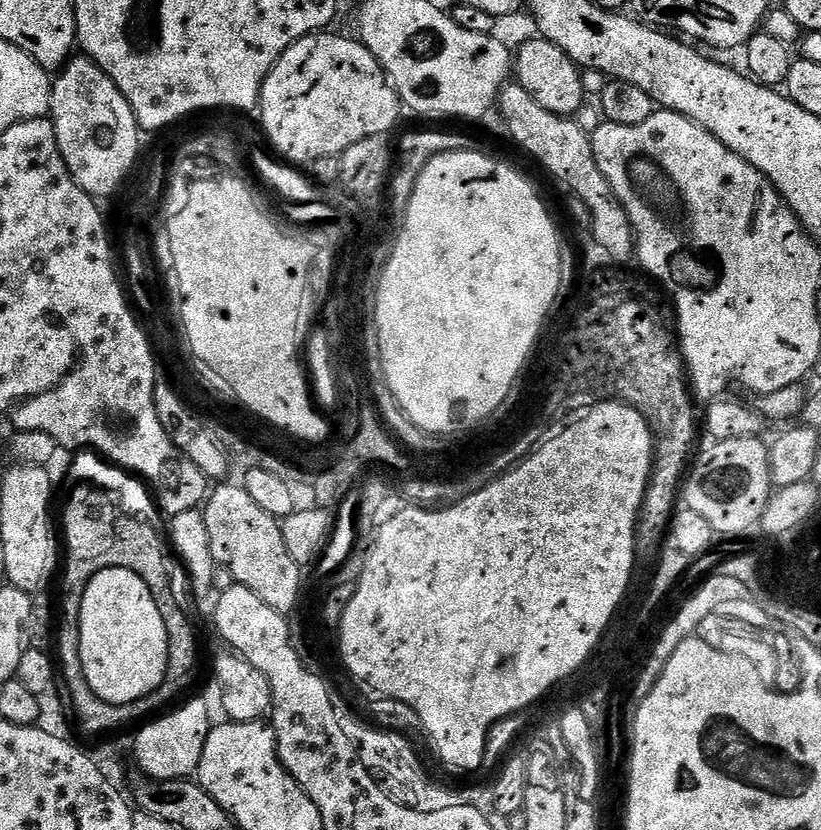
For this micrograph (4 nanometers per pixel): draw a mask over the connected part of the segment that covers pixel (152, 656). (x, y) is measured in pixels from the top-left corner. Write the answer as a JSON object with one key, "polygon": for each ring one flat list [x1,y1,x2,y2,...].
{"polygon":[[101,567,86,586,80,611,80,657,90,690,111,704,133,704,155,692,168,675,168,635,166,622,154,602,154,594,134,574,125,568]]}

